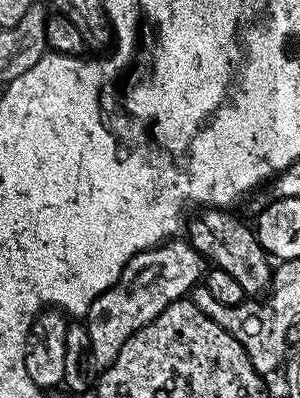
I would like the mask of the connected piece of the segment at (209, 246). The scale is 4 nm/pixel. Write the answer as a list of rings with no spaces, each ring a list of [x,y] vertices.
[[[205,207],[197,212],[200,212],[197,216],[189,215],[186,220],[188,243],[204,257],[205,261],[226,270],[226,274],[230,274],[230,278],[235,278],[238,286],[242,286],[244,293],[267,293],[272,283],[274,264],[257,240],[253,225],[251,223],[243,224],[232,210]]]

